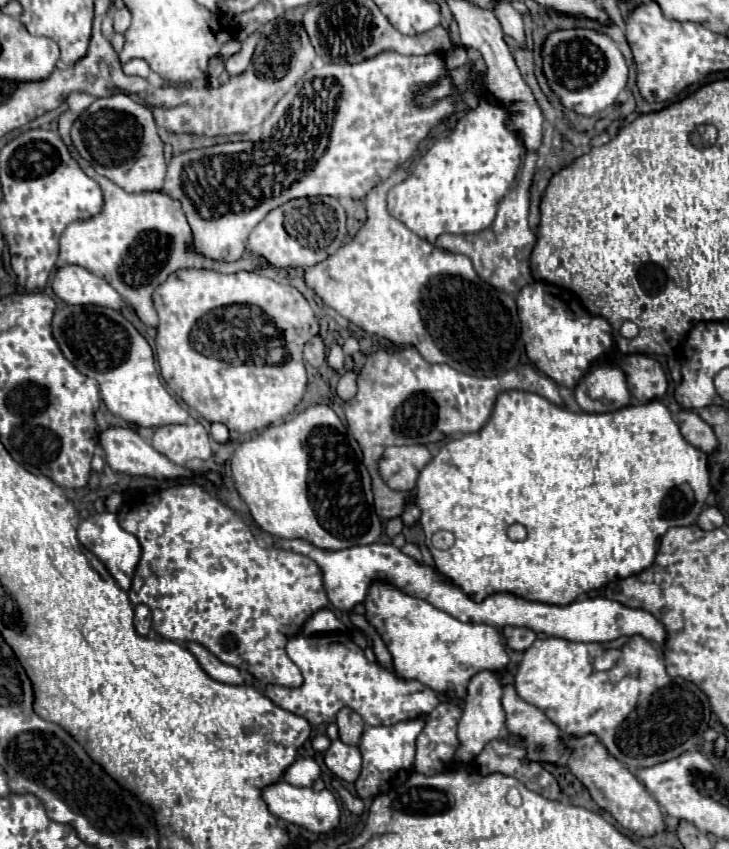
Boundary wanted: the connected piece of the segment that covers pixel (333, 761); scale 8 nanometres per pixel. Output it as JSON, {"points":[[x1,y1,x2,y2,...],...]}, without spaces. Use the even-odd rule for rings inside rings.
{"points":[[333,741,325,751,325,765,333,775,343,781,355,781,361,771,361,753,359,747,347,745,343,741]]}

